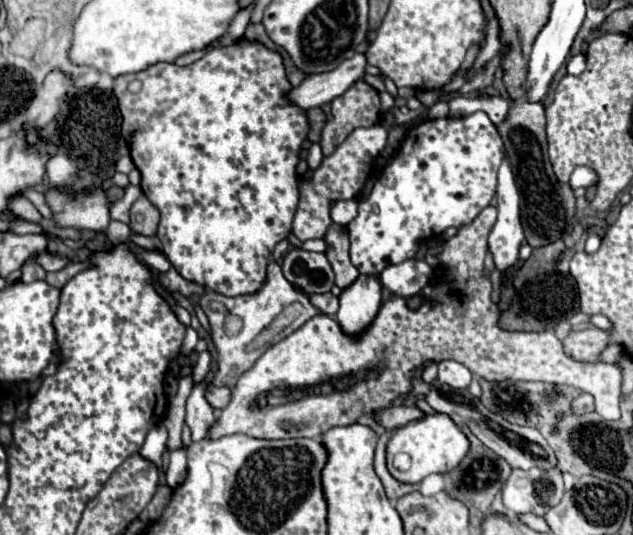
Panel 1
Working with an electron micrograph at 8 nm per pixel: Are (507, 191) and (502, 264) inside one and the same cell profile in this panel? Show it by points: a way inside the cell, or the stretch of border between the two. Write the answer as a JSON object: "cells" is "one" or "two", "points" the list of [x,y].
{"cells":"one","points":[[512,226],[510,243],[507,262]]}

